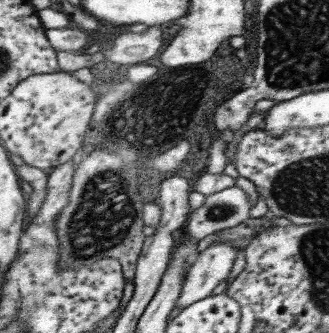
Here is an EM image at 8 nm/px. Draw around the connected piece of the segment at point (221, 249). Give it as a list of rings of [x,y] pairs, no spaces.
[[[224,242],[208,245],[196,253],[197,257],[185,272],[182,289],[173,308],[183,309],[197,300],[210,296],[214,287],[228,276],[236,253],[237,248]]]

